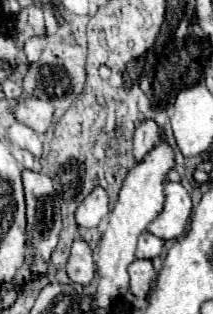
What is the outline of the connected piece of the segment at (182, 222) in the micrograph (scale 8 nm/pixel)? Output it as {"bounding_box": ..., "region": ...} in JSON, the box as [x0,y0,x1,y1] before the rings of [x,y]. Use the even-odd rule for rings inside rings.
{"bounding_box":[149,182,191,240],"region":[[[169,182],[165,186],[165,208],[157,220],[149,224],[149,232],[161,240],[183,236],[191,216],[191,196],[183,184]]]}

